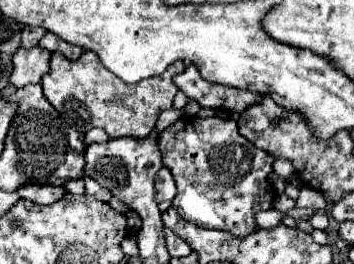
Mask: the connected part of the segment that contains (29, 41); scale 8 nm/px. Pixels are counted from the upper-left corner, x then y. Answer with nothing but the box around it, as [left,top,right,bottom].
[21,26,47,48]

